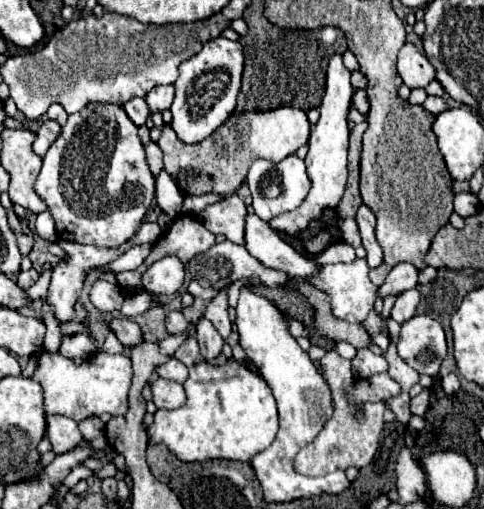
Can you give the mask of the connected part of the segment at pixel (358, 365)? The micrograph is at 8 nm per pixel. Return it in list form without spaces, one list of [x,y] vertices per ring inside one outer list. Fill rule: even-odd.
[[[364,348],[356,354],[356,358],[352,360],[352,372],[354,376],[358,378],[364,378],[364,376],[374,376],[374,374],[380,374],[380,372],[386,372],[388,370],[388,362],[384,356],[376,356],[370,348]]]

